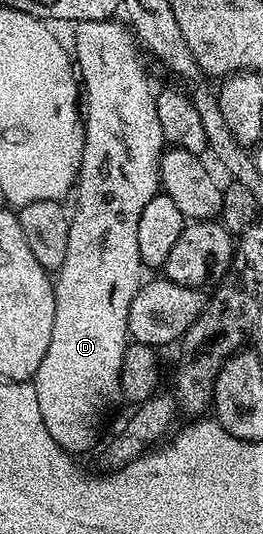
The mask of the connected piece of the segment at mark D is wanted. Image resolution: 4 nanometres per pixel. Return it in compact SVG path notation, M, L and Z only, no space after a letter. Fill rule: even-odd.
M113 19L82 21L72 28L73 39L77 42L75 67L83 88L85 140L75 184L77 208L72 208L69 221L67 257L63 257L63 265L56 271L53 284L55 325L51 325L51 345L47 345L43 365L39 365L35 376L43 425L47 425L47 433L55 437L59 446L70 453L98 446L105 410L121 395L123 353L130 342L131 301L135 301L135 293L143 282L139 217L143 217L147 201L161 191L161 152L167 147L163 128L159 126L155 87L149 84L142 52L130 28L124 22L117 22Z

